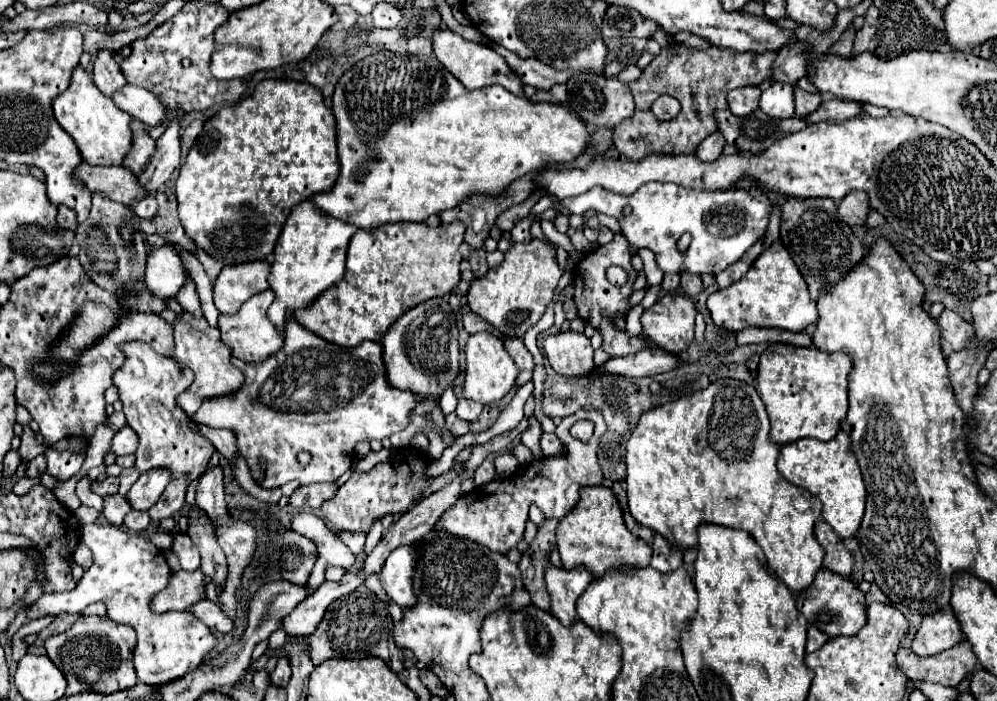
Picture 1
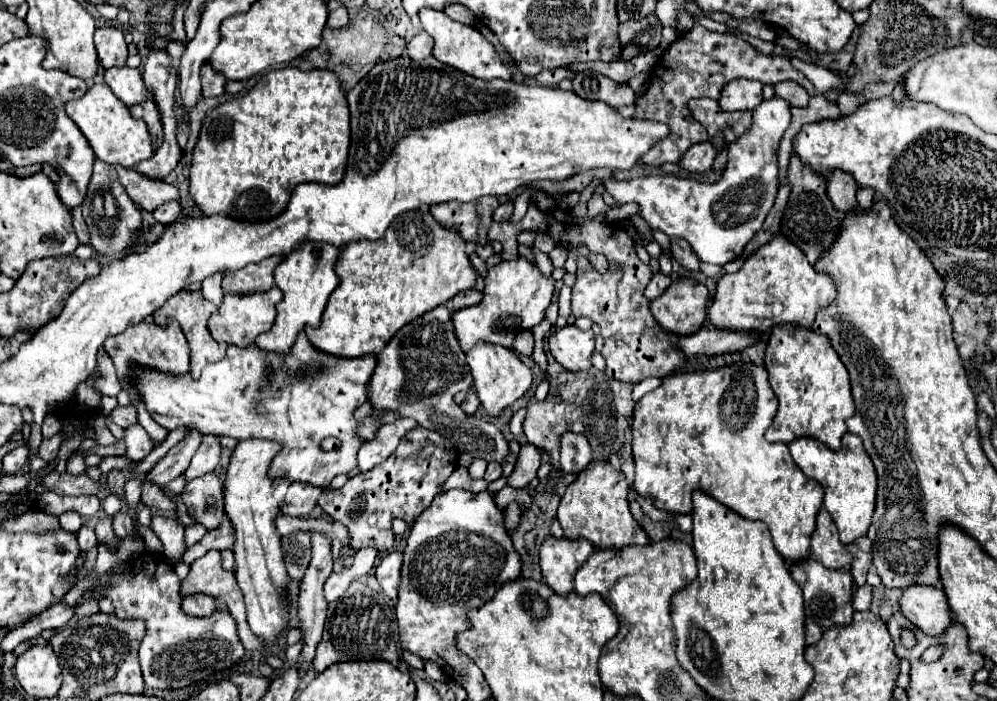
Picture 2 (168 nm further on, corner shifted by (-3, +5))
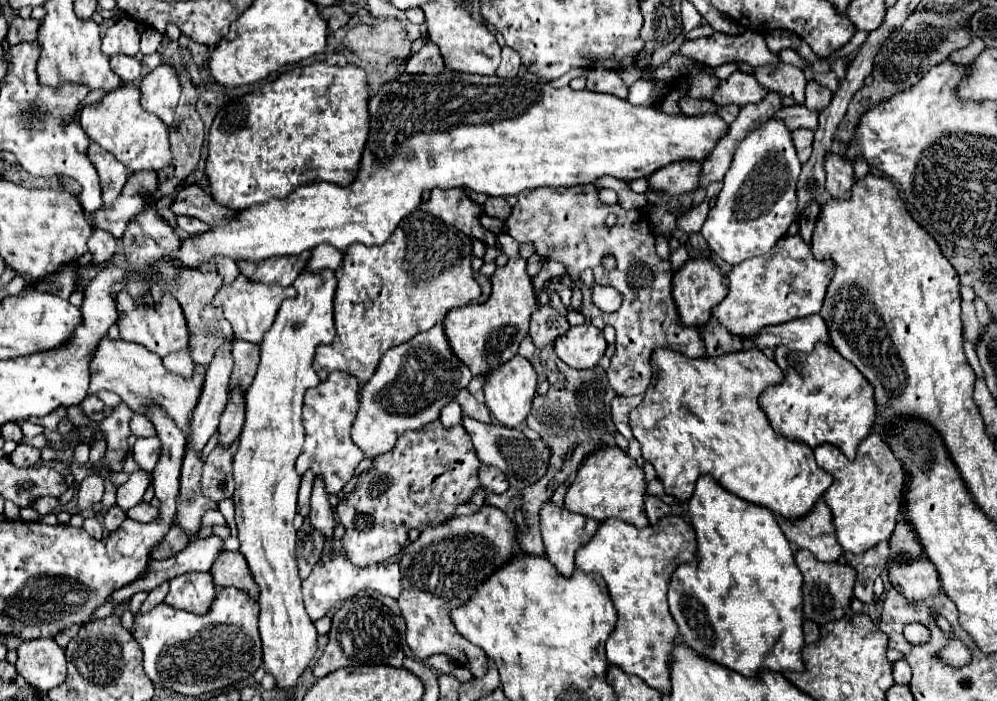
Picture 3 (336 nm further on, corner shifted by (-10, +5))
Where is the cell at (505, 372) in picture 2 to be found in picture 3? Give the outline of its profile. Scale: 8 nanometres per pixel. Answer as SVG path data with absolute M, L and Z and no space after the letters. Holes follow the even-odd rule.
M517 354L515 358L511 358L511 362L503 364L499 370L493 370L487 374L485 404L499 424L503 424L507 428L517 428L529 416L535 392L537 392L537 374L535 374L531 362Z

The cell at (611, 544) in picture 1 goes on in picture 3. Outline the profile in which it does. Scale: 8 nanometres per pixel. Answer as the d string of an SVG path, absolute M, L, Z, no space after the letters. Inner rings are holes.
M603 446L589 454L579 466L577 478L567 490L565 508L575 514L595 518L597 522L603 522L609 516L617 516L635 526L649 526L649 520L643 510L645 496L647 480L643 468L633 458L629 458L627 452L623 452L619 446Z

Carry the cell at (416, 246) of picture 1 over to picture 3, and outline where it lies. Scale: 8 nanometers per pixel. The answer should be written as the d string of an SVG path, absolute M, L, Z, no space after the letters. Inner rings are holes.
M415 210L407 216L407 240L401 228L397 228L383 246L349 246L345 250L343 266L335 272L337 288L335 288L335 328L337 336L331 344L319 346L313 368L321 380L335 370L343 370L355 376L361 384L369 380L381 360L381 356L407 340L411 340L417 332L429 330L435 324L441 324L445 314L451 308L461 308L471 304L481 296L481 286L475 282L471 274L471 240L463 232L455 230L455 226L445 224L443 220Z

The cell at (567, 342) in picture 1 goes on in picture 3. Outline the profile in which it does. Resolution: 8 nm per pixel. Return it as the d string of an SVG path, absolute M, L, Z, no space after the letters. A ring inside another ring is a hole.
M585 322L581 326L571 326L567 334L555 340L553 346L555 346L555 354L565 364L583 370L599 364L601 356L605 354L607 342L599 328L595 328L591 322Z

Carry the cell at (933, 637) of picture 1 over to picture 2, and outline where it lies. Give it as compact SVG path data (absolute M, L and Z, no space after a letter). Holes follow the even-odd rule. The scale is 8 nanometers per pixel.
M912 586L912 590L902 592L900 604L902 614L928 636L944 634L952 624L950 606L942 588Z

